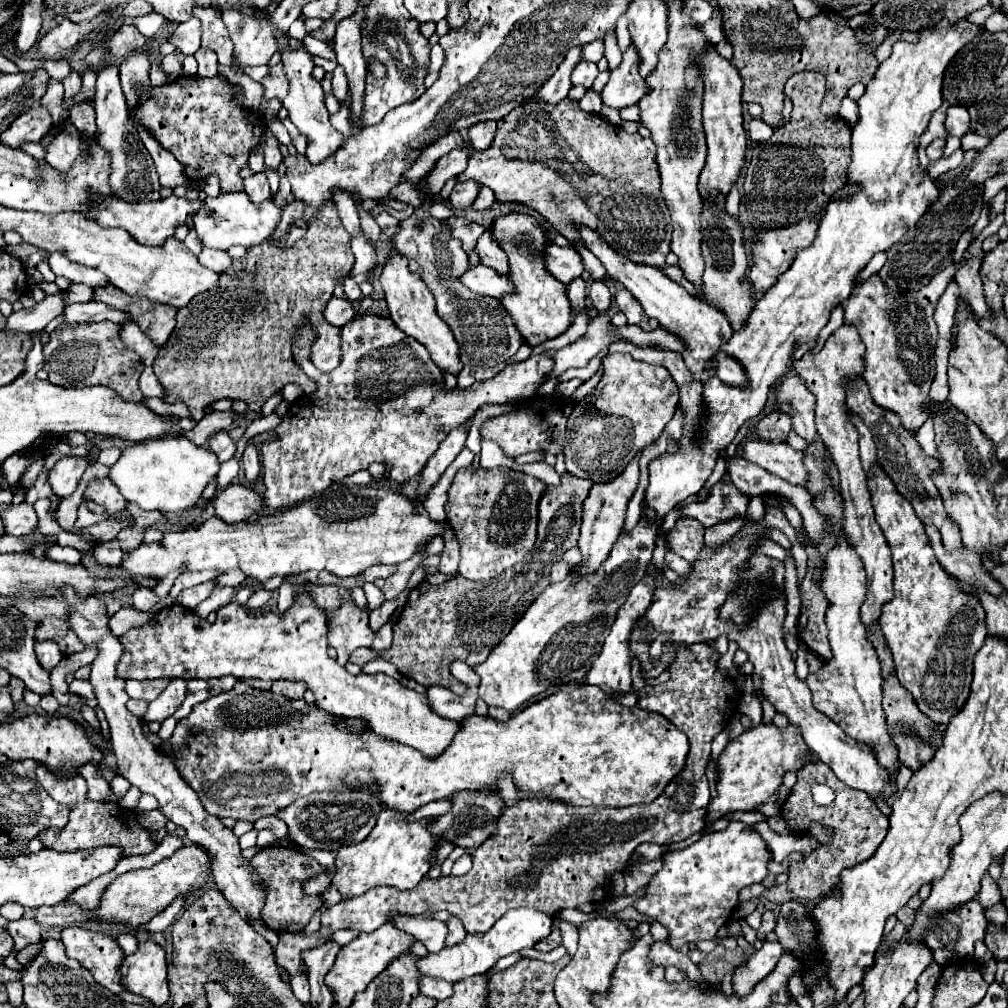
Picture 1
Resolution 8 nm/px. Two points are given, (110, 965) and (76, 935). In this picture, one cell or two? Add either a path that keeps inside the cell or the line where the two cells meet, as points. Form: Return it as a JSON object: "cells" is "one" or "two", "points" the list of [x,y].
{"cells":"one","points":[[95,952]]}

